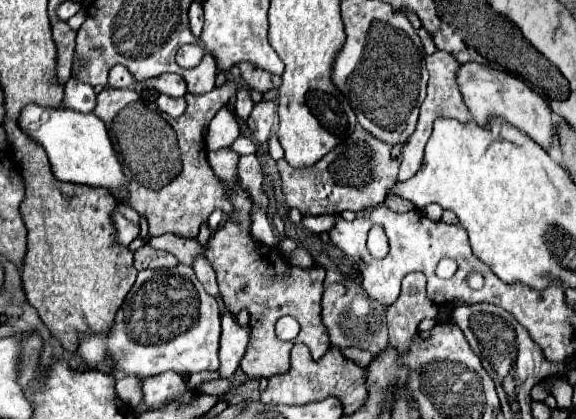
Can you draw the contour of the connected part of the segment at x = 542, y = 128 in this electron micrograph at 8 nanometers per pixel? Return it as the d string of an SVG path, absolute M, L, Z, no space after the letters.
M470 62L462 64L458 70L458 84L464 96L464 102L472 114L472 120L480 126L488 124L492 118L500 118L506 124L518 128L520 132L528 134L532 140L536 140L544 150L550 150L554 142L554 122L552 122L552 110L546 100L546 96L538 94L534 88L530 88L522 78L510 72L494 70L490 66Z

